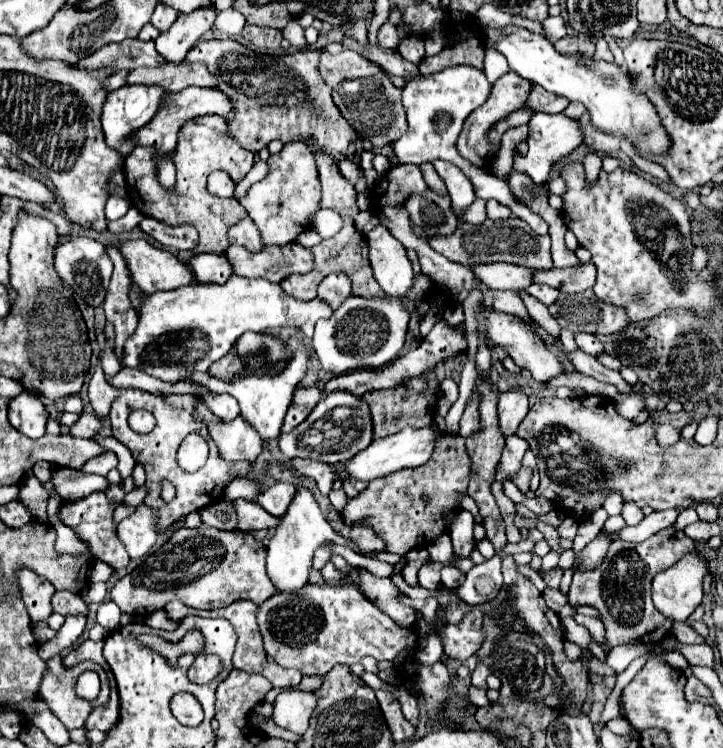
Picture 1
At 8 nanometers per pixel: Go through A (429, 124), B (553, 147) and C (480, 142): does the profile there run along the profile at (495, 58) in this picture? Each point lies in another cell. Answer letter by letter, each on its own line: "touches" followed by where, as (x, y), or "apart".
A: touches (486, 77)
B: apart
C: touches (500, 77)

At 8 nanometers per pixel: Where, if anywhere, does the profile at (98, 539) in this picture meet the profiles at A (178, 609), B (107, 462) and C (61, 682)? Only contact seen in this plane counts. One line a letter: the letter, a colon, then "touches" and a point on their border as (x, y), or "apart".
A: apart
B: apart
C: apart

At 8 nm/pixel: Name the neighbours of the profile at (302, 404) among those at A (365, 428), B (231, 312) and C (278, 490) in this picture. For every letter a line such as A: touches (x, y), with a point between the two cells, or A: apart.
A: touches (305, 418)
B: apart
C: apart

